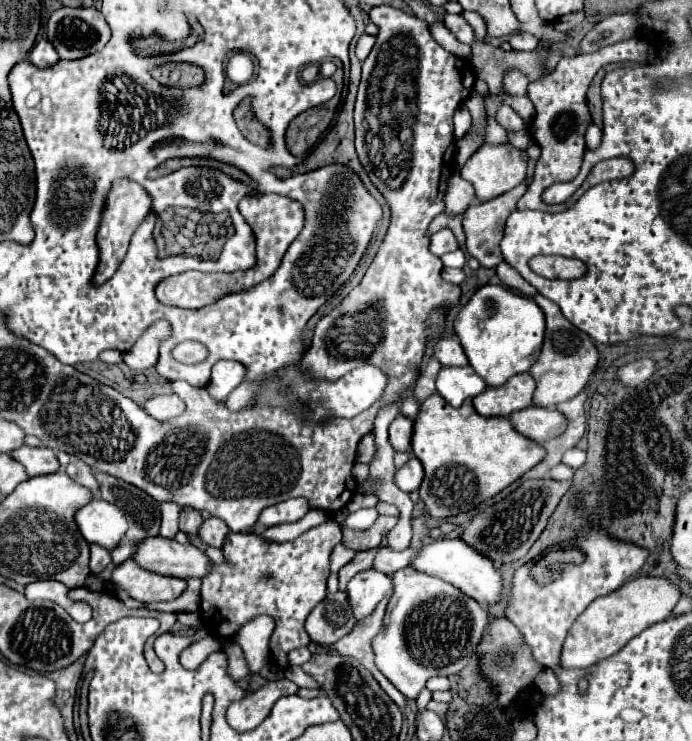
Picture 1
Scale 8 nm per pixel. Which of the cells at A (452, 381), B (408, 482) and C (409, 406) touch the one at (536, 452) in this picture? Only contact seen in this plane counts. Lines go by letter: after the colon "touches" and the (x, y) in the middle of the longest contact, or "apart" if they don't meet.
A: touches (449, 403)
B: touches (423, 471)
C: touches (417, 412)

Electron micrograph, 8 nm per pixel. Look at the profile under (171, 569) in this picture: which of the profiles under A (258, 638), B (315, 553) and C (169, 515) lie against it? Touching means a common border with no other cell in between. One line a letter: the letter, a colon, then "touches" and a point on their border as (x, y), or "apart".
A: apart
B: touches (209, 572)
C: touches (166, 537)

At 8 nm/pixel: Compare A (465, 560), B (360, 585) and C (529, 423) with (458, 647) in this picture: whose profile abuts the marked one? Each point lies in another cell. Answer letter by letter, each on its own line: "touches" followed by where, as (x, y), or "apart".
A: touches (450, 583)
B: touches (391, 584)
C: apart

